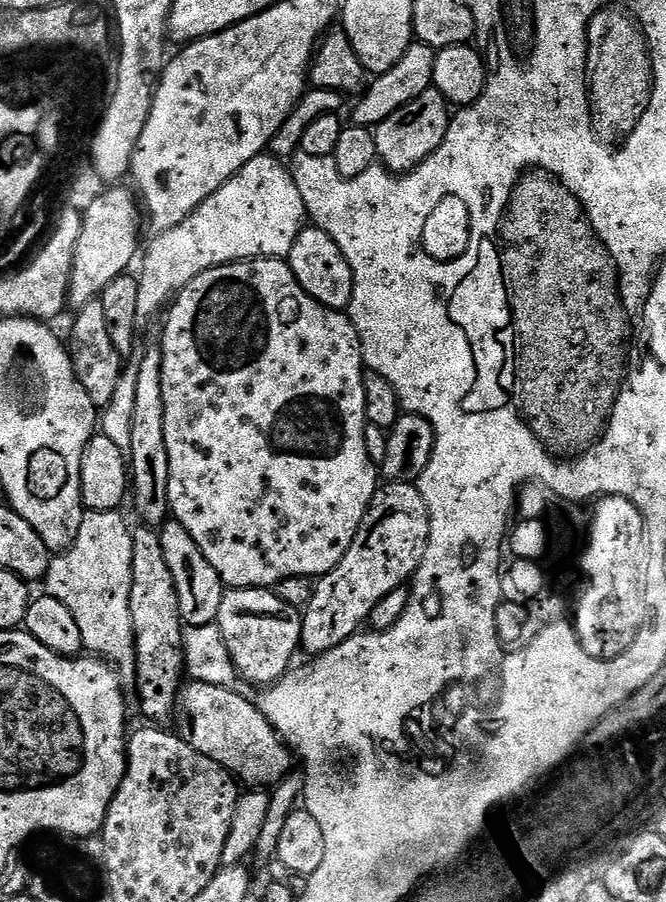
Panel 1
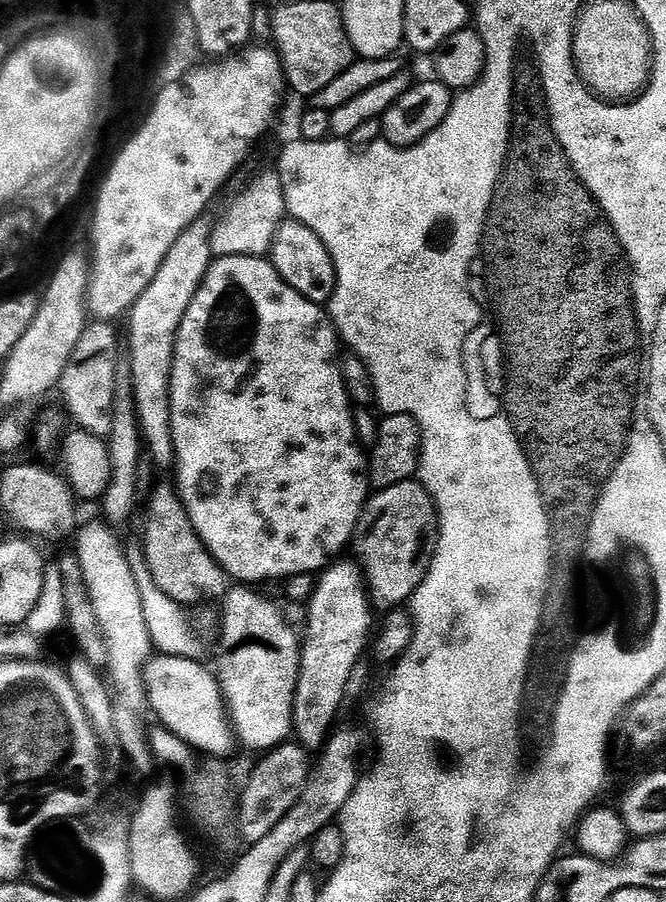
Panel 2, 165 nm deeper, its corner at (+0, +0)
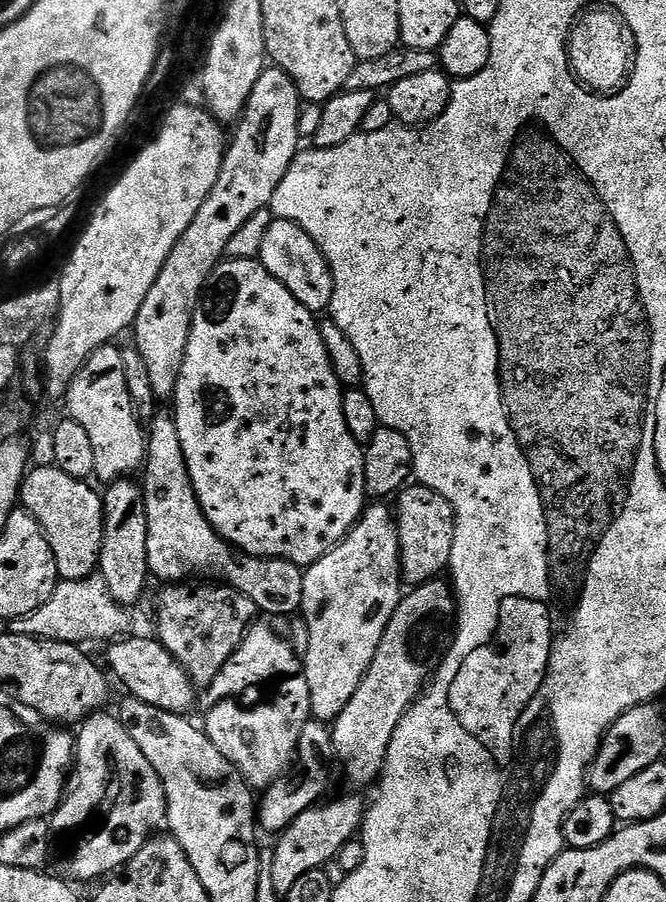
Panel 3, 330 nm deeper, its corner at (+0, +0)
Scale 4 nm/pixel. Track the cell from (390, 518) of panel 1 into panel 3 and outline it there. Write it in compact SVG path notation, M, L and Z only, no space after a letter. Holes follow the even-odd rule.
M416 482L395 497L394 519L400 539L400 574L403 583L419 586L437 579L440 571L443 573L447 569L456 537L456 515L450 502L446 502L442 494Z

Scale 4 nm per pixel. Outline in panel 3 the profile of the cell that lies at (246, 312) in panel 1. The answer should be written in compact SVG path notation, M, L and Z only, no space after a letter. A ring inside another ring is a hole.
M225 258L210 274L204 295L192 319L190 342L186 346L186 358L182 362L182 374L178 378L174 405L174 419L178 426L178 438L182 442L182 454L186 454L186 466L190 470L192 485L198 502L216 533L233 544L241 552L252 556L277 556L301 566L321 560L330 549L335 548L350 529L360 520L366 507L364 491L364 450L354 434L346 427L346 414L342 414L342 398L345 389L336 376L328 357L317 317L274 274L270 274L259 259Z

